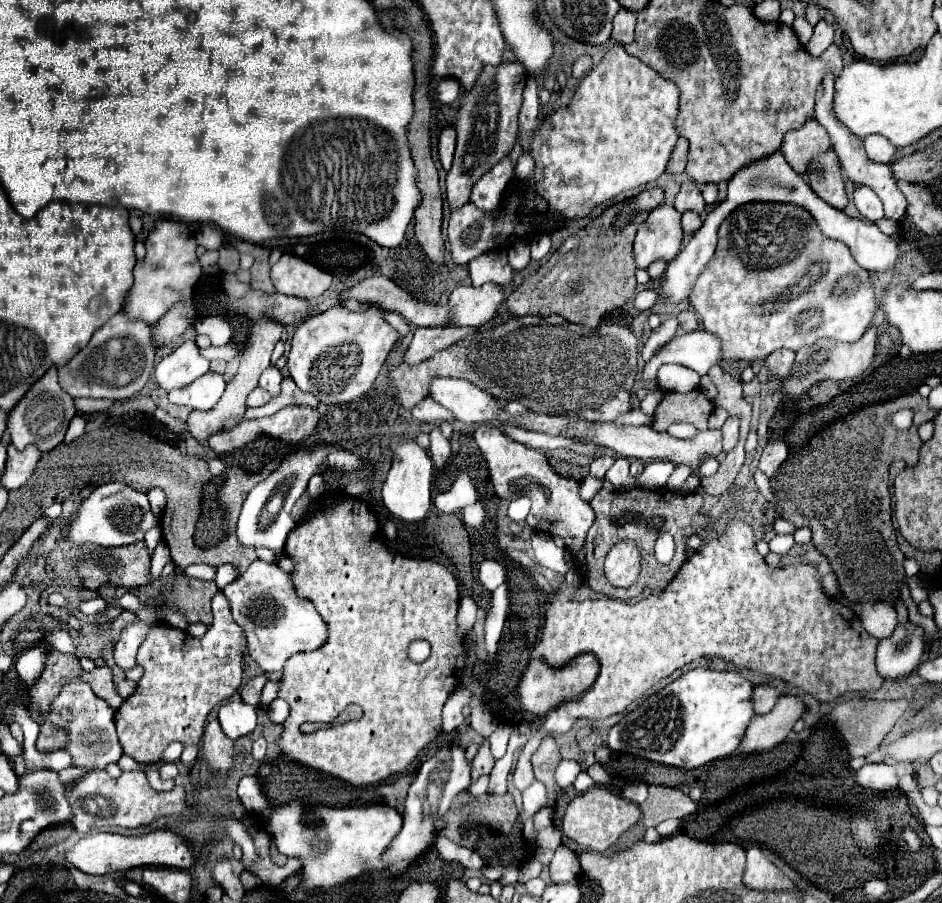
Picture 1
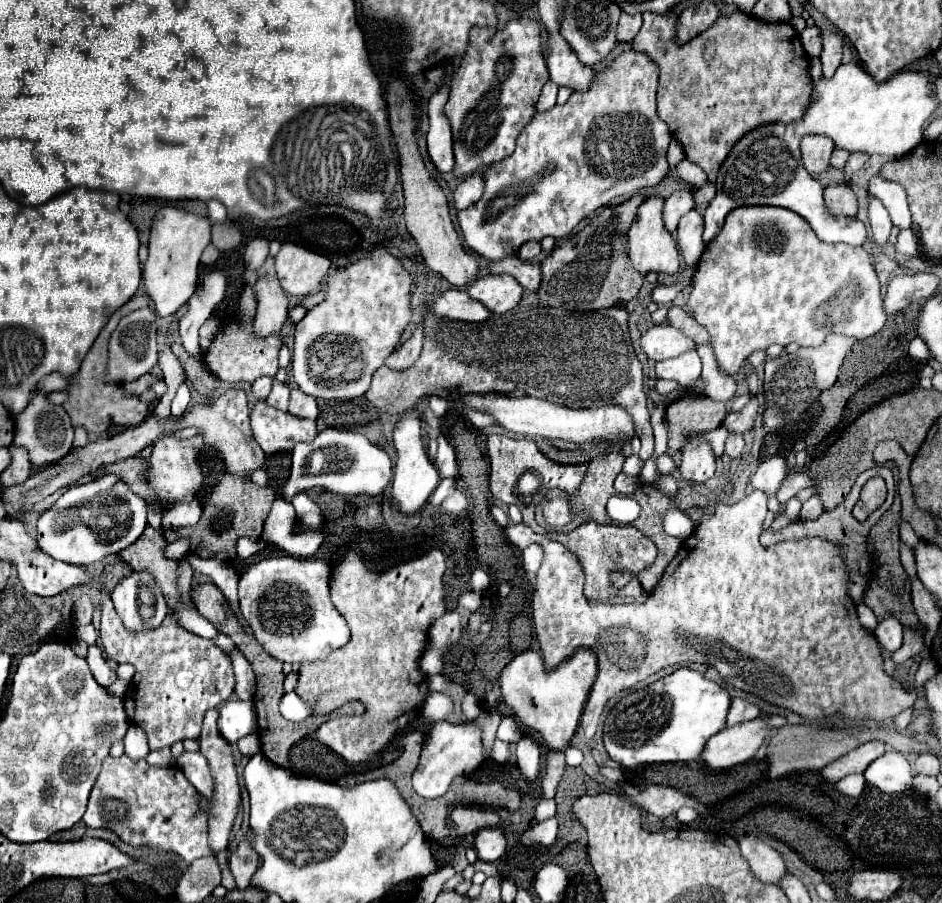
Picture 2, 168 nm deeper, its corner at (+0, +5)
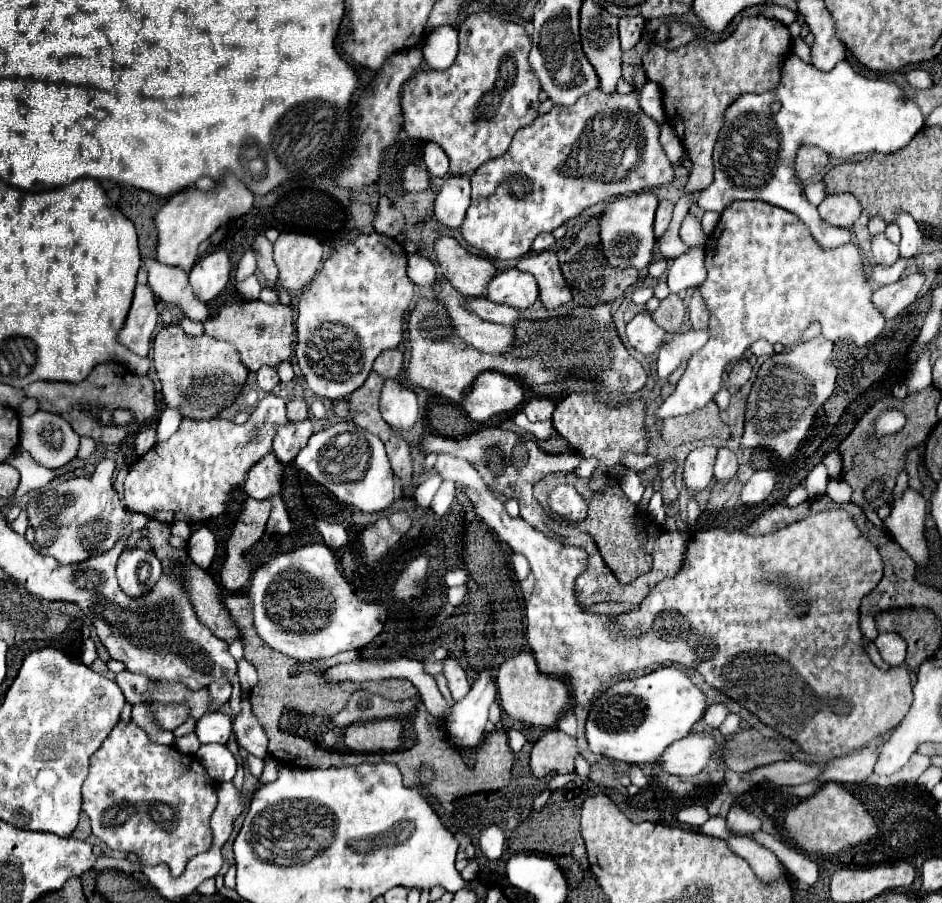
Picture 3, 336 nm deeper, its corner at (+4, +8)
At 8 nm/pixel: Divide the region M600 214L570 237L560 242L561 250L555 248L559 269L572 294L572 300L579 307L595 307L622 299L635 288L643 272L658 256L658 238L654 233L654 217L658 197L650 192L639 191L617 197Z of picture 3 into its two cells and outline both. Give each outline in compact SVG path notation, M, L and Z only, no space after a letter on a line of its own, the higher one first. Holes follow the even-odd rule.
M639 191L617 197L600 214L600 244L609 264L616 268L635 268L645 272L658 256L658 238L654 233L654 217L658 207L658 197L650 192Z
M600 215L593 216L577 234L564 238L560 245L563 248L555 248L554 254L563 279L570 288L572 300L579 307L595 307L617 298L622 299L628 291L635 288L638 279L642 277L641 272L635 268L616 268L606 260L600 244Z

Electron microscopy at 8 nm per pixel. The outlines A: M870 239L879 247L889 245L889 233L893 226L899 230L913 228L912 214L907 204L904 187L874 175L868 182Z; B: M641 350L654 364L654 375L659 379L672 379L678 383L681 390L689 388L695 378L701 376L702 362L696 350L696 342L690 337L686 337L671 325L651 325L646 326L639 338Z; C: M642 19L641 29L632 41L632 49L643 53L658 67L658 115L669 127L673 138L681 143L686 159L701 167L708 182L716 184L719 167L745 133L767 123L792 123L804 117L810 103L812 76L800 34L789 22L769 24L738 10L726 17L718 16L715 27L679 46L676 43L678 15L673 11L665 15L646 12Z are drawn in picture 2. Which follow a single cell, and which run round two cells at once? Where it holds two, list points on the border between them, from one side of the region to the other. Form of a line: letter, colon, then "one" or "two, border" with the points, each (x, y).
A: two, border (869, 195), (873, 195), (882, 204), (893, 225)
B: two, border (695, 350), (685, 350), (681, 354), (653, 363)
C: one

